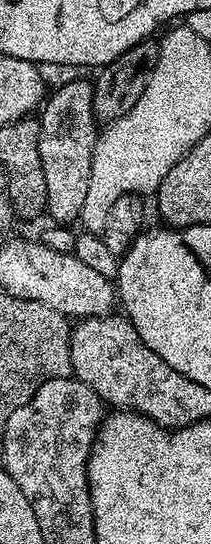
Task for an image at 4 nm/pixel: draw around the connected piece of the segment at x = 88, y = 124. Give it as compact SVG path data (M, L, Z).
M82 78L66 82L54 95L45 99L40 110L40 164L44 168L44 182L48 184L46 214L58 222L79 221L84 199L88 197L88 176L92 176L92 156L98 143L100 123L94 117L94 84Z

